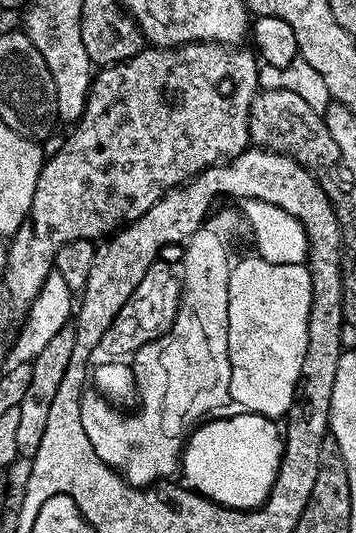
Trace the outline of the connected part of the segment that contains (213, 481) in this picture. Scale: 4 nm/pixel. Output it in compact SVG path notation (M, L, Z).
M246 411L236 414L225 419L212 418L192 430L181 454L179 473L186 488L216 504L255 509L271 494L283 462L285 439L276 420Z

